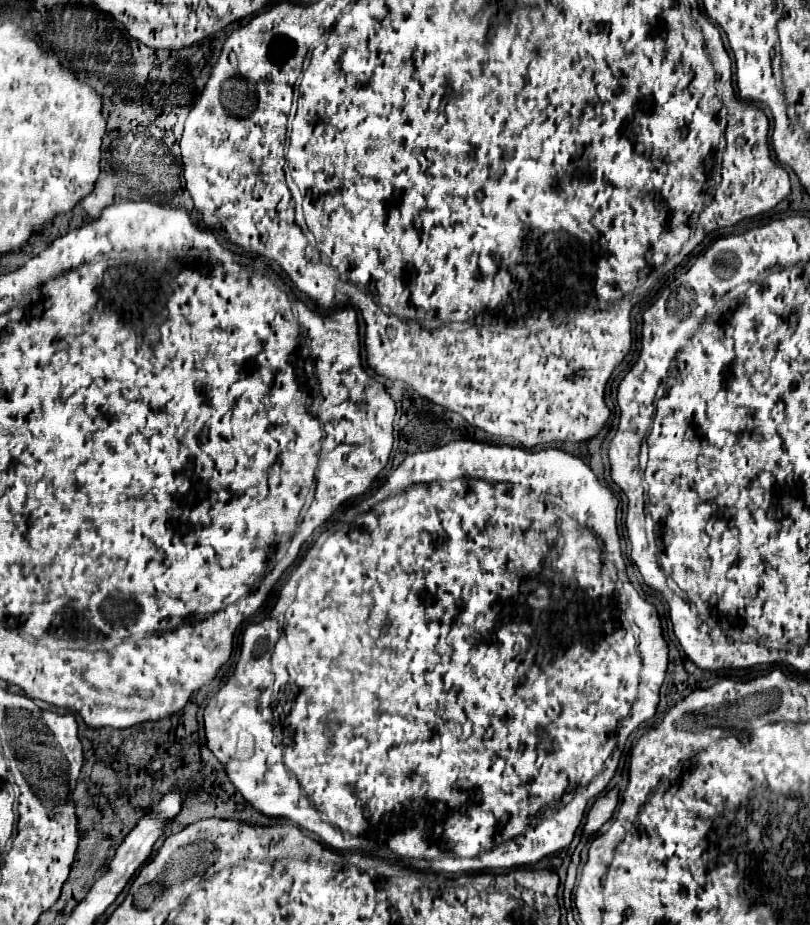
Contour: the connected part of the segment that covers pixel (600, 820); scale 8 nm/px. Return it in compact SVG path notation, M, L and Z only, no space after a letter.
M612 788L602 798L598 798L592 804L592 808L588 810L588 818L586 818L586 824L584 824L584 834L586 836L596 834L612 818L616 806L618 806L618 788Z

